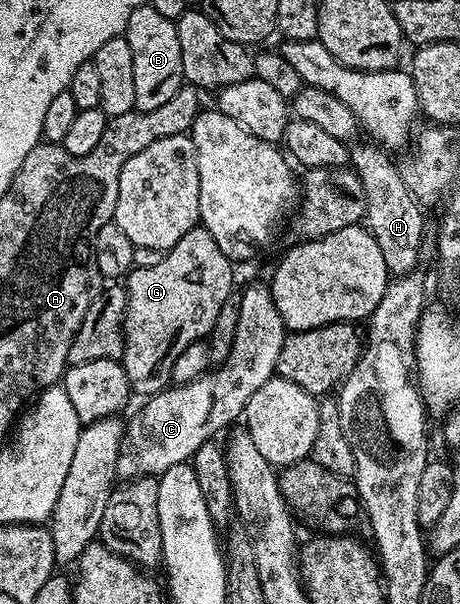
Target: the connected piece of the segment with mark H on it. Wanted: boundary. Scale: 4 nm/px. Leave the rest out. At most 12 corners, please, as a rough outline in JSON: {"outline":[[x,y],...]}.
{"outline":[[357,142],[350,167],[362,181],[364,219],[389,276],[417,270],[421,204],[399,166]]}

